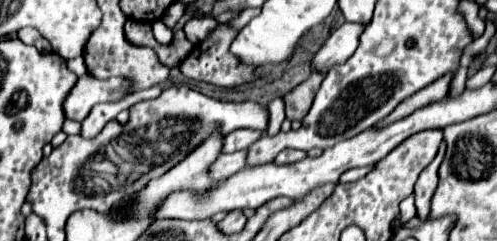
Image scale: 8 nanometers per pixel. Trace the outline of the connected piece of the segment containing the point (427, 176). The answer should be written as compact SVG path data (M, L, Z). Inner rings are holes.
M443 140L435 161L431 161L431 165L427 165L427 169L423 169L423 173L419 175L419 179L415 183L415 207L417 207L417 217L421 217L421 219L427 219L427 215L429 215L429 201L437 187L437 169L444 159L445 152L446 142Z

